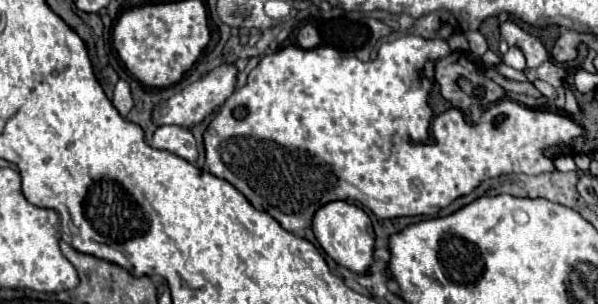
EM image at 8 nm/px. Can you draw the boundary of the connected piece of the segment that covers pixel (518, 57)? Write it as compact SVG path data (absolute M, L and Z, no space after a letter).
M512 46L512 48L504 54L502 62L504 62L504 64L508 64L508 66L512 66L512 68L516 68L516 70L524 70L524 68L526 68L524 54L522 54L516 46Z

